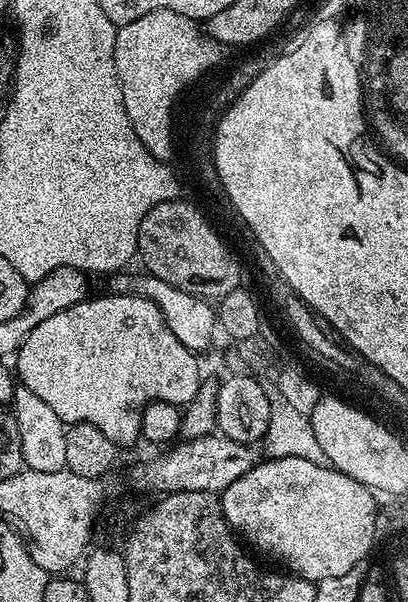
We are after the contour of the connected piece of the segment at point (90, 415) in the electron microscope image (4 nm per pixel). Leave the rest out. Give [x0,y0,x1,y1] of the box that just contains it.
[17,295,201,446]

